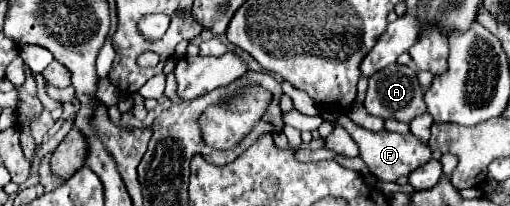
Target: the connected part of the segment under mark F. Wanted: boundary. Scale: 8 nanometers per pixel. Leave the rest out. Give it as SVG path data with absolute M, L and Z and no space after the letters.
M341 114L335 124L339 124L341 128L345 128L349 132L349 136L357 142L359 150L361 150L361 158L365 160L365 164L369 166L369 170L383 182L395 182L399 176L409 176L413 170L417 170L419 166L427 164L431 160L431 150L427 144L421 144L413 134L409 136L401 136L395 132L381 132L381 134L373 134L361 126L357 126L355 122L351 122L351 118L347 114Z

